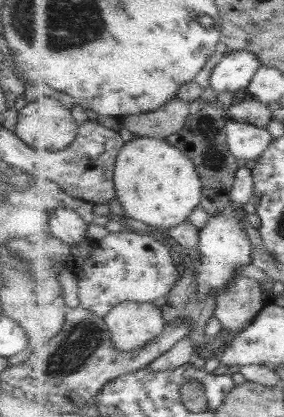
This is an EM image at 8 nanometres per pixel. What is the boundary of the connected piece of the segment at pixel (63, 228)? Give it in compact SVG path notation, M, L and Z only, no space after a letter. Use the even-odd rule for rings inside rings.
M54 209L48 213L49 237L66 243L69 247L80 243L89 242L86 238L88 224L84 218L72 209Z

